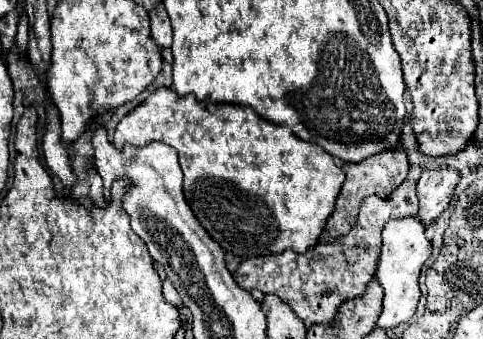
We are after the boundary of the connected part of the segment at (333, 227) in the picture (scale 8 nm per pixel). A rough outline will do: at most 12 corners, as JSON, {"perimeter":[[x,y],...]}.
{"perimeter":[[401,148],[345,164],[321,242],[347,234],[365,196],[391,194],[409,172]]}

